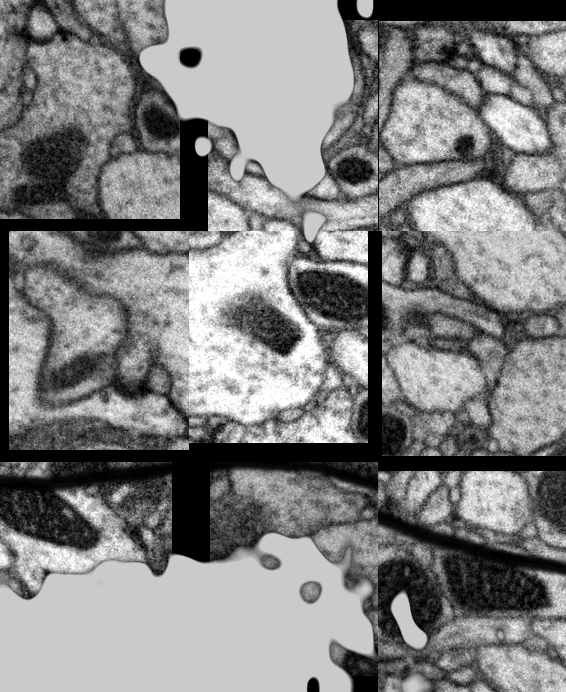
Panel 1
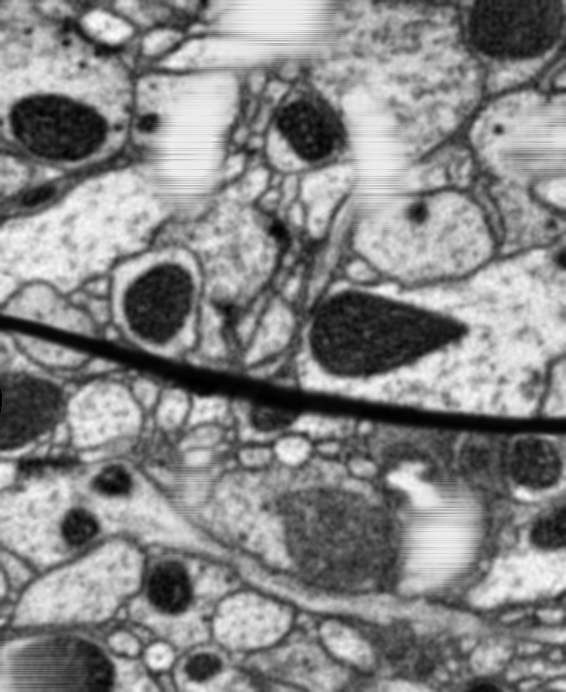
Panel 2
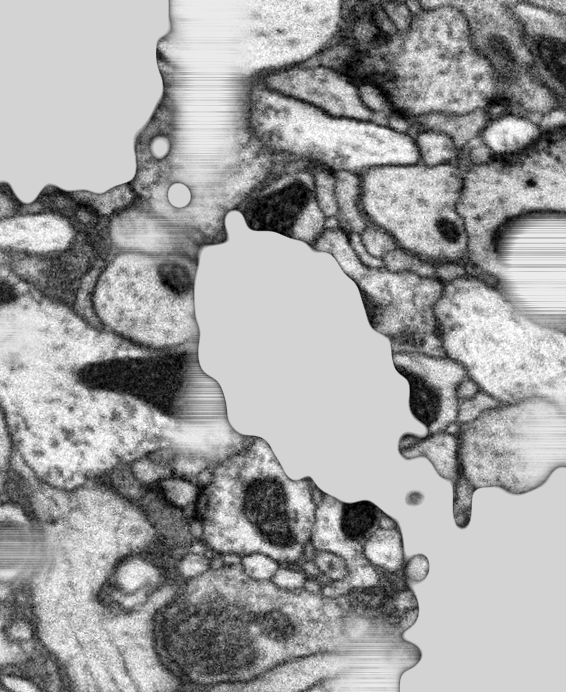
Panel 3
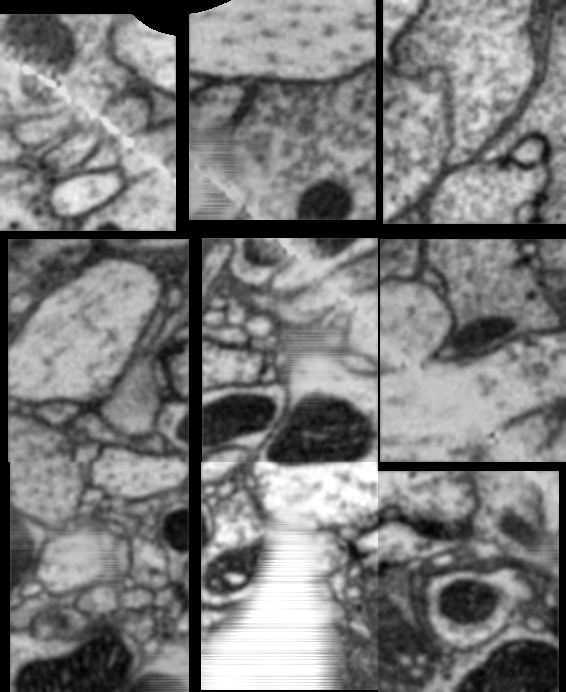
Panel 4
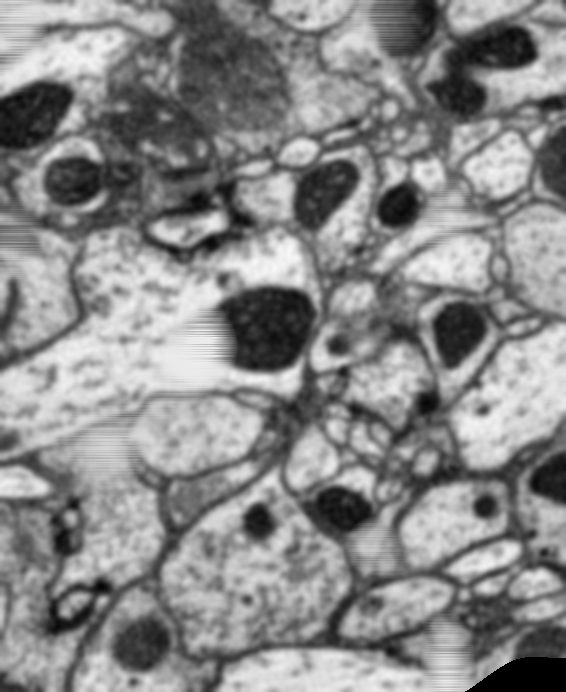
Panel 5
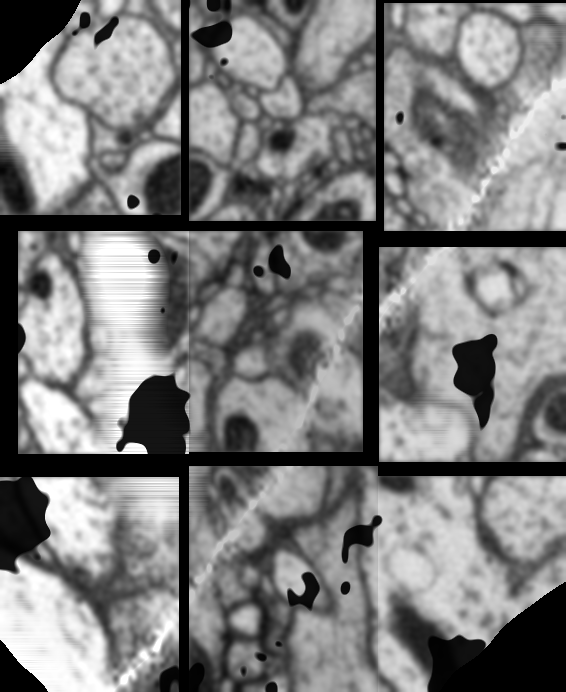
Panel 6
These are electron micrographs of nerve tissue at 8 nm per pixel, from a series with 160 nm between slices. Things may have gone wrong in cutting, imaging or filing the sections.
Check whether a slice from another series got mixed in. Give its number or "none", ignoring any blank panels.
none

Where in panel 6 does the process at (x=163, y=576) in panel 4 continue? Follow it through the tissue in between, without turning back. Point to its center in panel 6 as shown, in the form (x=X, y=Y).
(x=287, y=102)

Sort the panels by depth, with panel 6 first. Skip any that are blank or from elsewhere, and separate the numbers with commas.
6, 3, 2, 5, 4, 1

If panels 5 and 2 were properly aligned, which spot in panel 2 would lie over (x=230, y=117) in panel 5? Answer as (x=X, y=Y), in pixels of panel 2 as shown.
(x=359, y=504)

